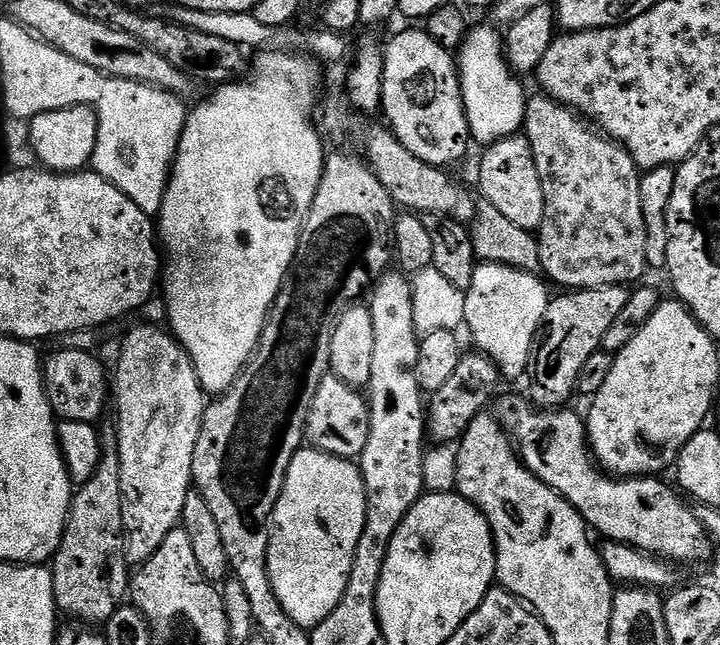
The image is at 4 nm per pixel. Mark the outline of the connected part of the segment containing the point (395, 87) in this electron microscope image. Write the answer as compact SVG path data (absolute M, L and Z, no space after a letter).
M408 26L405 32L400 32L392 41L387 41L384 49L384 85L382 94L382 116L385 116L387 127L395 134L402 146L410 150L422 162L437 166L456 164L468 152L470 137L468 134L468 119L464 109L464 99L460 93L460 74L458 60L449 49L443 48L423 27Z

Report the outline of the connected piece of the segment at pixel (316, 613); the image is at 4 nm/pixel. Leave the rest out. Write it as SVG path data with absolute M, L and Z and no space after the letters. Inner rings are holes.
M311 446L301 447L294 454L284 475L282 494L272 511L268 534L268 577L270 586L274 586L274 594L278 594L278 602L282 602L282 610L286 610L300 628L317 628L330 618L330 614L334 614L334 606L342 602L342 594L346 594L346 586L350 582L358 538L362 538L362 530L366 526L367 509L366 482L360 473L359 463L329 452L319 452Z

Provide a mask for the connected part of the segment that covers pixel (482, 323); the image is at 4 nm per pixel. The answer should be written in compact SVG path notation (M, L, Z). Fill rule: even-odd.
M483 262L476 265L474 278L464 294L466 298L466 318L464 319L466 332L472 335L472 340L476 343L473 345L495 362L496 368L505 381L516 380L523 372L525 375L529 371L534 359L536 337L548 309L550 293L548 293L547 287L549 288L549 285L539 275L524 272L521 268Z

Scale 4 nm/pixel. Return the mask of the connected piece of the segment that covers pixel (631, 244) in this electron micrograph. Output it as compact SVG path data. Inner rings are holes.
M543 94L529 99L522 135L530 142L530 150L534 150L534 166L538 166L538 178L542 178L542 198L546 198L546 210L538 229L540 272L553 285L561 284L564 290L605 288L615 284L632 286L640 282L635 280L642 279L649 266L640 193L642 173L634 158L630 158L617 140L604 135L579 112L573 112Z

